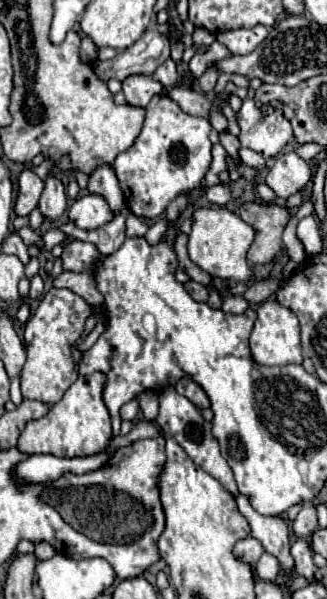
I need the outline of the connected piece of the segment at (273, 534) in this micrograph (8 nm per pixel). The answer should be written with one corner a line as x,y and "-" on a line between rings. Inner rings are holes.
237,496
239,512
247,518
251,526
251,534
263,544
263,548
273,554
285,572
293,572
293,558
289,554
289,538
287,538
287,522
281,516
263,516
251,508
251,500
247,496

